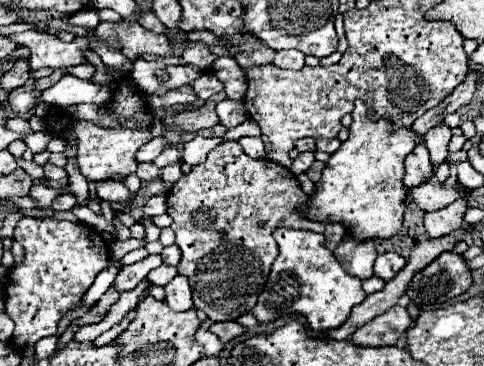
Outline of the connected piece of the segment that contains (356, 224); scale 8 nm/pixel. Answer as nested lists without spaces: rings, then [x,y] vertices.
[[[356,100],[348,140],[328,158],[322,178],[316,182],[316,190],[298,212],[314,222],[340,222],[358,242],[396,236],[406,210],[406,186],[402,182],[404,158],[422,140],[408,128],[390,132],[392,128],[394,126],[384,118],[370,120],[364,102]]]

